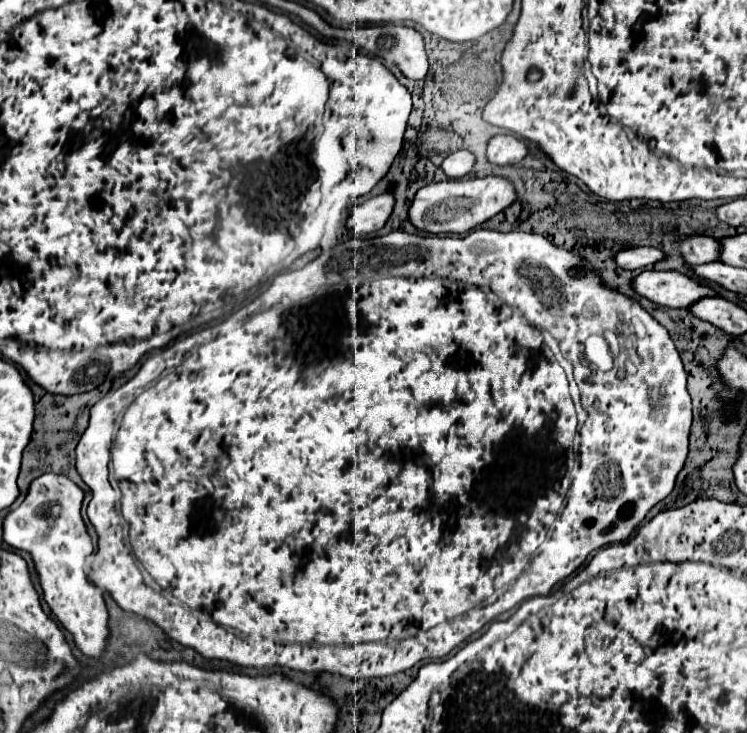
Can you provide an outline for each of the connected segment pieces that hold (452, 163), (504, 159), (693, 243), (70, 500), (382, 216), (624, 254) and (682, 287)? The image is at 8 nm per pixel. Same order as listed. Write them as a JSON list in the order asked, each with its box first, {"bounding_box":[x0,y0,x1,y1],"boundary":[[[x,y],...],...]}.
[{"bounding_box":[441,149,475,179],"boundary":[[[459,149],[443,161],[441,169],[445,171],[447,177],[459,179],[459,177],[467,177],[469,173],[473,173],[473,165],[475,165],[475,155],[467,149]]]},{"bounding_box":[487,135,527,165],"boundary":[[[497,135],[487,145],[487,159],[495,165],[517,165],[527,155],[527,143],[515,135]]]},{"bounding_box":[681,235,721,265],"boundary":[[[707,235],[681,237],[681,253],[689,265],[721,261],[721,243]]]},{"bounding_box":[3,473,109,659],"boundary":[[[45,473],[37,477],[29,485],[29,493],[19,509],[5,515],[3,541],[31,555],[51,613],[73,635],[77,649],[85,657],[101,659],[109,637],[109,613],[103,591],[87,579],[83,567],[85,559],[93,553],[93,545],[81,517],[81,501],[83,491],[65,475]]]},{"bounding_box":[347,191,395,236],"boundary":[[[391,191],[371,197],[351,210],[351,215],[347,219],[347,227],[355,236],[366,236],[367,233],[379,231],[389,219],[393,205],[395,205],[395,197]]]},{"bounding_box":[615,247,667,269],"boundary":[[[631,247],[631,249],[623,249],[617,253],[615,261],[621,269],[643,269],[647,265],[655,265],[659,261],[667,259],[667,255],[661,249],[653,249],[653,247]]]},{"bounding_box":[633,271,717,309],"boundary":[[[643,271],[633,279],[633,289],[657,305],[675,309],[689,309],[703,297],[717,297],[717,291],[681,271]]]}]

